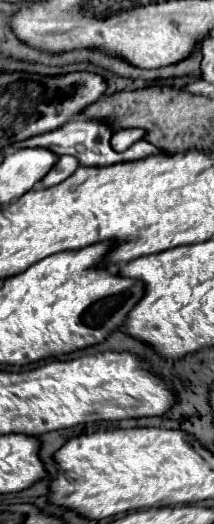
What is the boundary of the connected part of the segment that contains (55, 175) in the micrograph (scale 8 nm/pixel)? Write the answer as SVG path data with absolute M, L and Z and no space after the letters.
M59 156L57 162L53 164L53 168L45 174L43 188L51 188L51 186L63 182L65 178L69 178L75 172L75 168L79 168L79 162L75 162L75 158L71 158L71 156Z

